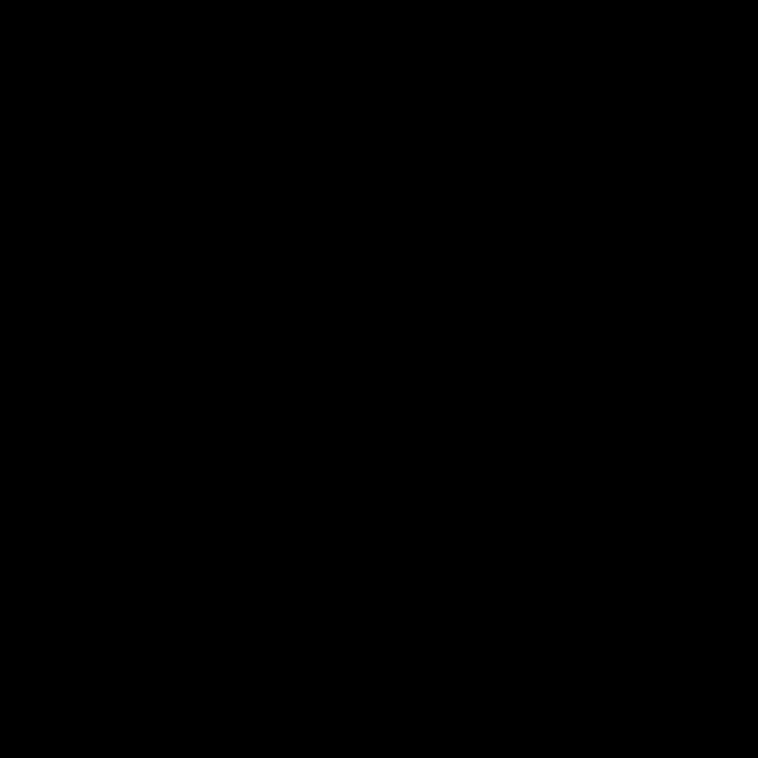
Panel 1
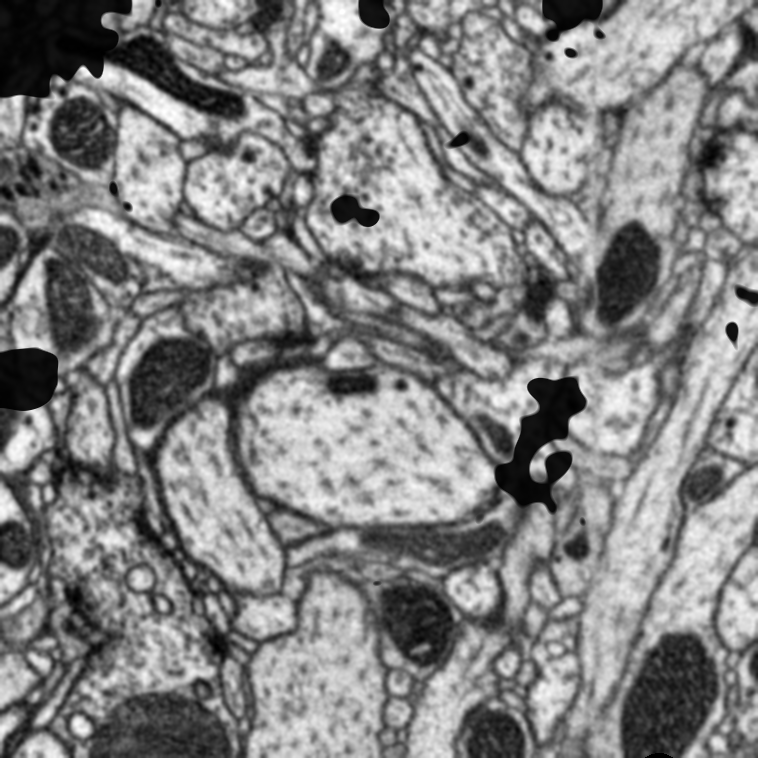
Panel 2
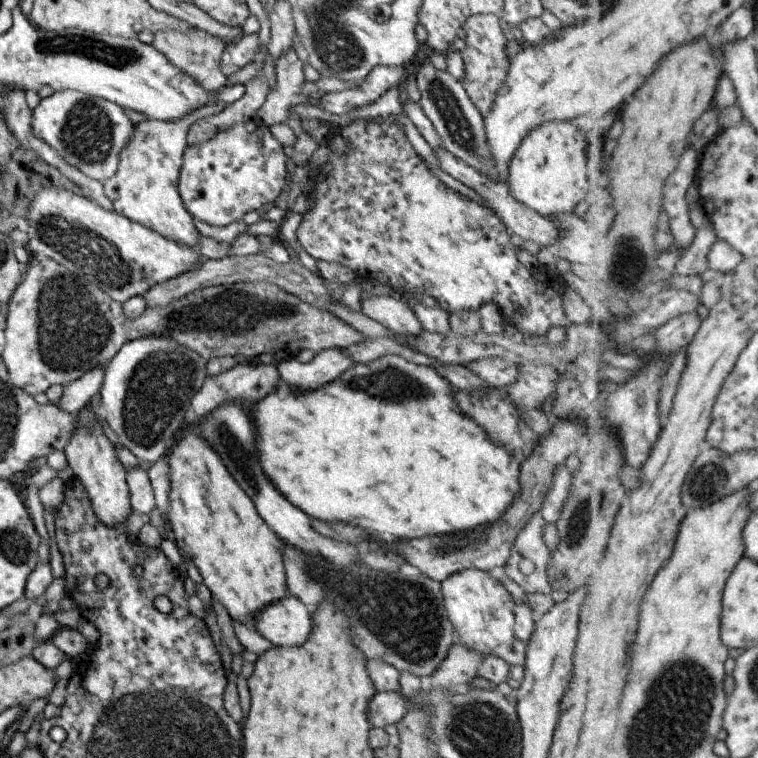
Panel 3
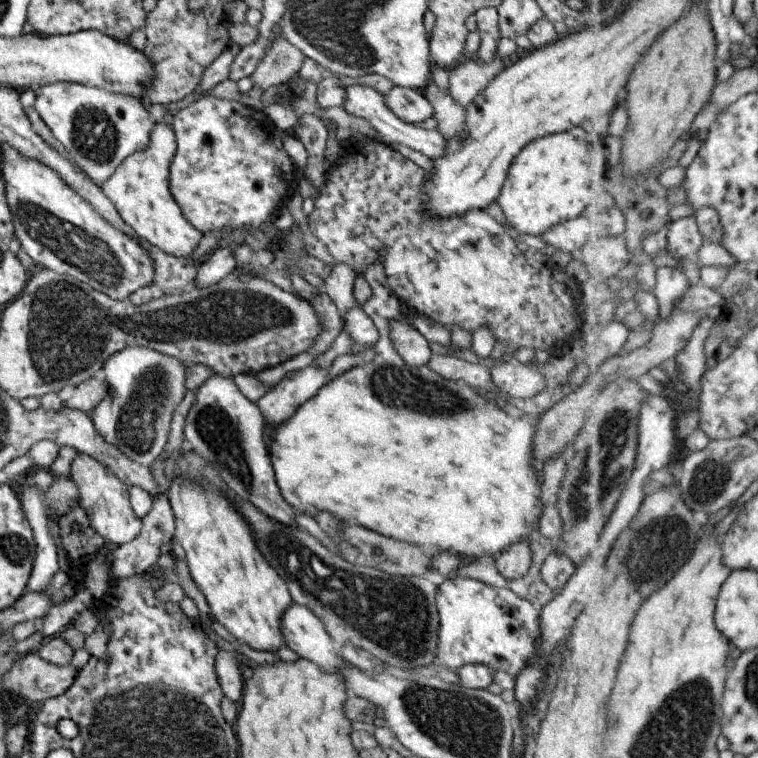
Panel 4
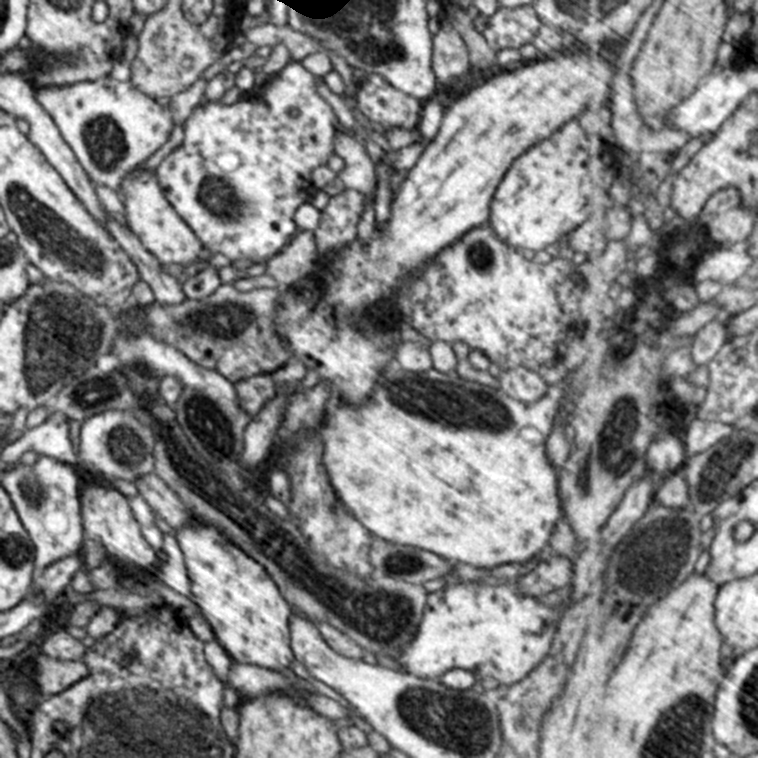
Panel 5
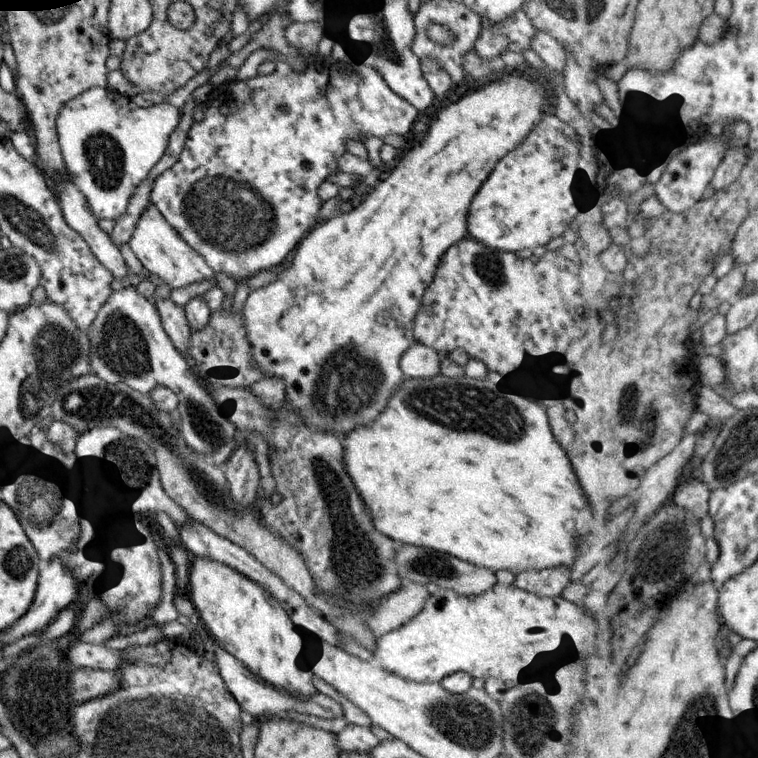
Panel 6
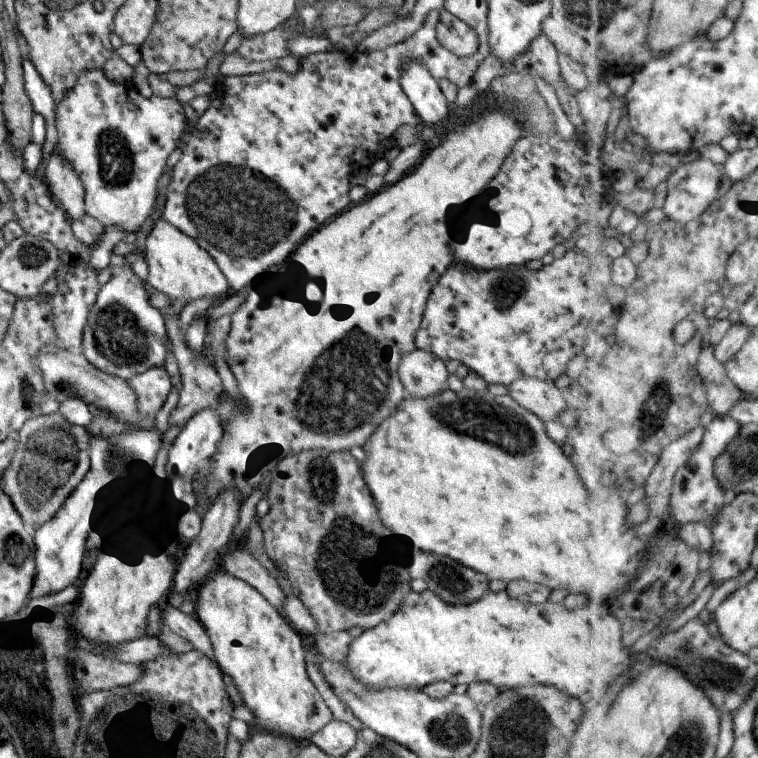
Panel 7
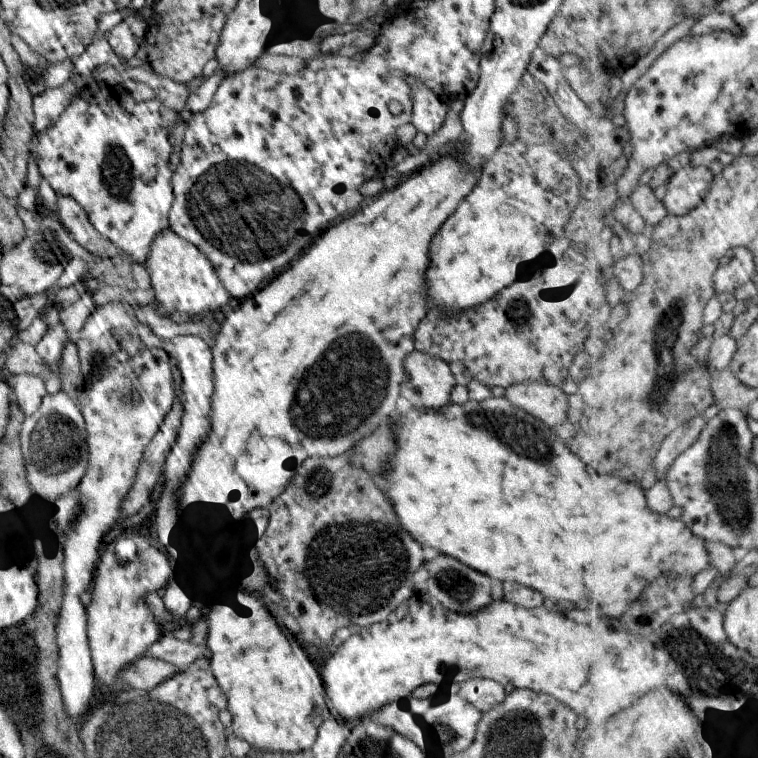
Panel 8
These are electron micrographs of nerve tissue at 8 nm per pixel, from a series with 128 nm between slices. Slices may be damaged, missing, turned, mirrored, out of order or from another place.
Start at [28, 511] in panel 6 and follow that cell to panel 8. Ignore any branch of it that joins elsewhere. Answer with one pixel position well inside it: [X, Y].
[54, 441]

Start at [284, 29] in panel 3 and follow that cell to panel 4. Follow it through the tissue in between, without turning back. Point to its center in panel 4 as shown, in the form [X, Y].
[282, 61]

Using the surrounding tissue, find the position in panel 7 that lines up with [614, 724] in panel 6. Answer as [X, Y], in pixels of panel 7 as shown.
[601, 732]

